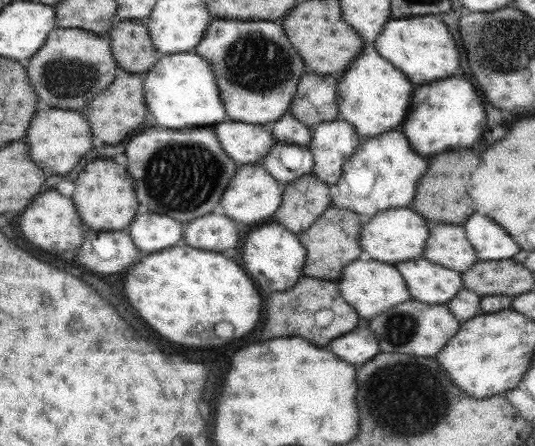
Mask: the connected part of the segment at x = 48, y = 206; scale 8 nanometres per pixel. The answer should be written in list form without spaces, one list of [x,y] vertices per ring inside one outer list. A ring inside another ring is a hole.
[[[43,188],[42,191],[32,196],[24,211],[18,214],[18,231],[22,231],[26,241],[30,241],[32,245],[44,251],[62,253],[72,247],[70,253],[75,253],[82,243],[85,228],[79,220],[71,198],[62,196],[54,188]]]

